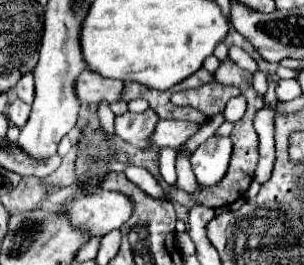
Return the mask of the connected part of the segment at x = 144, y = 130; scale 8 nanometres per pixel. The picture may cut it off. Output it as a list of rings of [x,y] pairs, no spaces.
[[[151,108],[143,114],[125,112],[121,116],[115,116],[115,134],[125,142],[133,144],[135,148],[145,150],[151,148],[151,134],[155,132],[157,122],[159,116]]]

